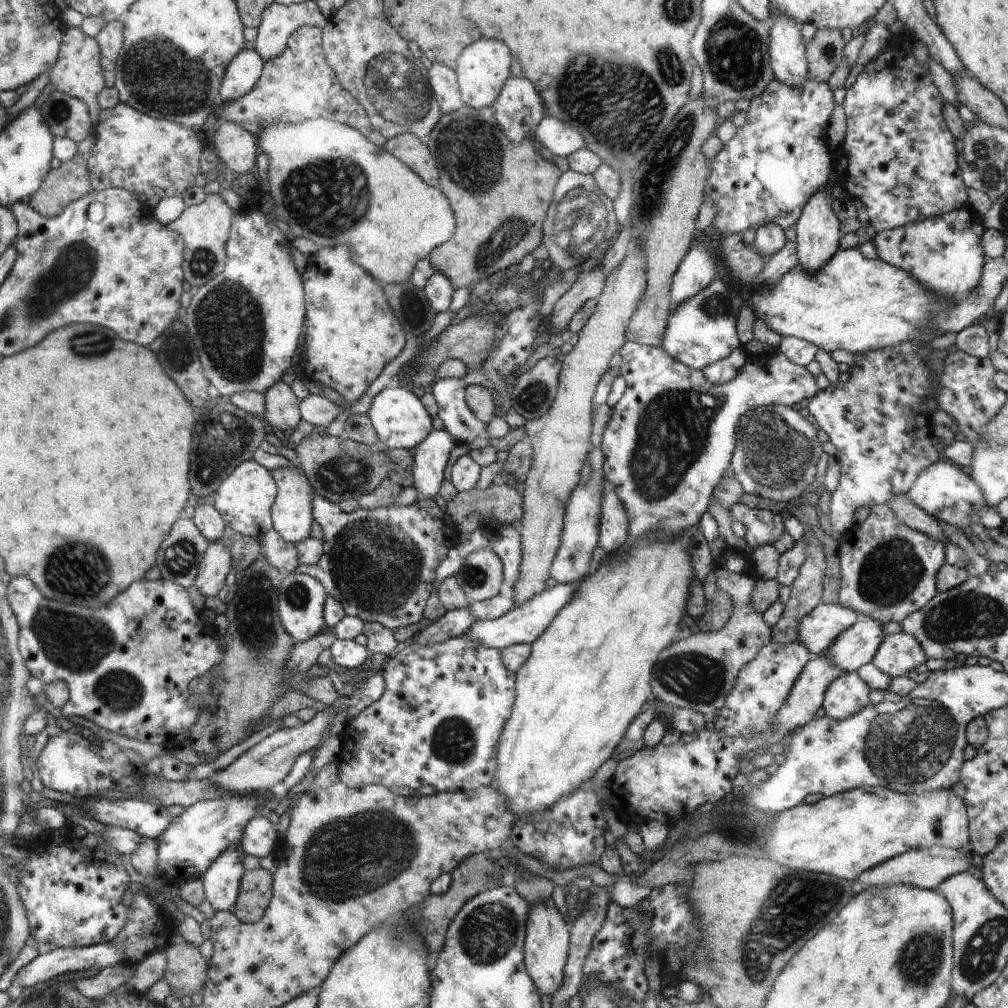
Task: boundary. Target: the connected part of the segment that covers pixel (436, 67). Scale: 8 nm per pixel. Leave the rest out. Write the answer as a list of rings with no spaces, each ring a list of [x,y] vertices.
[[[434,64],[428,69],[428,76],[430,76],[432,92],[435,92],[436,100],[439,100],[439,108],[443,113],[458,111],[464,105],[455,69],[444,64]]]

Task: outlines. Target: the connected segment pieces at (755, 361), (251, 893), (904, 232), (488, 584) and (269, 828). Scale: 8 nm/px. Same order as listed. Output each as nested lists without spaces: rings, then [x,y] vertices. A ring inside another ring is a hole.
[[[629,341],[620,348],[619,354],[622,363],[618,375],[626,381],[626,391],[613,407],[602,436],[601,449],[605,457],[602,472],[615,489],[616,496],[626,506],[630,535],[627,543],[618,552],[609,554],[607,560],[626,555],[643,539],[654,535],[654,532],[678,534],[698,524],[698,520],[701,520],[710,506],[714,488],[731,467],[738,426],[748,413],[771,405],[792,407],[820,394],[816,376],[806,367],[793,364],[780,352],[766,358],[748,357],[736,378],[722,385],[711,384],[702,371],[681,364],[661,347]]]
[[[264,868],[245,871],[234,912],[243,925],[259,922],[266,914],[273,895],[274,874]]]
[[[962,208],[936,219],[881,231],[872,244],[876,248],[879,260],[906,270],[927,288],[934,289],[943,297],[959,301],[968,292],[976,289],[982,276],[984,262],[982,232],[984,226],[980,216]]]
[[[477,544],[455,575],[468,601],[478,603],[499,595],[503,584],[503,562],[486,544]]]
[[[253,817],[244,828],[240,850],[246,855],[262,858],[271,854],[276,844],[276,827],[266,817]]]

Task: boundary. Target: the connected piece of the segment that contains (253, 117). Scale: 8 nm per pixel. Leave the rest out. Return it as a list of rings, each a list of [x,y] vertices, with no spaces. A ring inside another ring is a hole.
[[[301,27],[299,31],[293,34],[287,41],[287,49],[283,54],[276,56],[275,59],[264,62],[262,79],[257,86],[251,92],[248,92],[241,100],[232,103],[224,102],[222,106],[217,108],[216,114],[220,116],[220,119],[225,119],[232,123],[256,123],[260,125],[261,128],[279,121],[292,123],[321,117],[346,124],[362,133],[372,144],[386,148],[387,138],[385,138],[382,133],[378,133],[371,126],[370,118],[363,110],[363,106],[336,80],[335,74],[332,73],[330,66],[327,64],[326,57],[324,57],[322,43],[322,30],[317,27]]]

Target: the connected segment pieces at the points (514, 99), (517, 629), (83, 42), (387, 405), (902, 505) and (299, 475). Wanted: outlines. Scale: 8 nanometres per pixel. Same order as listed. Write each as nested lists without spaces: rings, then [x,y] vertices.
[[[515,74],[508,77],[492,107],[496,124],[515,144],[533,136],[541,118],[546,115],[532,82]]]
[[[583,580],[573,584],[556,584],[556,586],[536,594],[527,603],[520,606],[516,605],[515,608],[512,608],[501,618],[488,621],[476,620],[476,624],[473,625],[468,636],[487,647],[500,650],[512,647],[514,644],[531,646],[540,636],[545,634],[547,629],[556,620],[556,616],[571,602],[573,595],[577,592],[577,588],[579,588],[579,584],[582,582]]]
[[[80,27],[68,29],[59,63],[52,69],[51,74],[51,80],[56,89],[82,100],[90,108],[93,124],[97,128],[104,110],[99,97],[104,88],[107,88],[107,76],[103,68],[101,47],[97,38],[88,35]]]
[[[396,383],[382,390],[380,394],[376,394],[367,416],[379,439],[378,442],[388,449],[414,450],[427,439],[428,432],[432,430],[432,420],[426,408],[422,406],[422,402],[412,394],[408,387],[398,386]]]
[[[906,494],[892,495],[886,505],[891,509],[904,525],[926,533],[927,536],[934,537],[936,541],[946,544],[947,539],[940,529],[939,522],[925,511],[917,508],[906,496]]]
[[[299,468],[274,470],[278,497],[271,509],[273,530],[289,544],[296,545],[309,538],[314,522],[314,506],[310,481]]]

